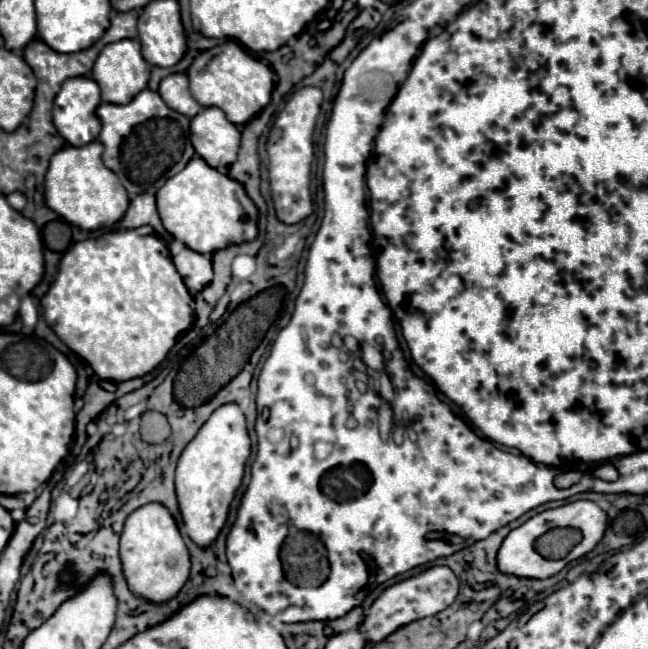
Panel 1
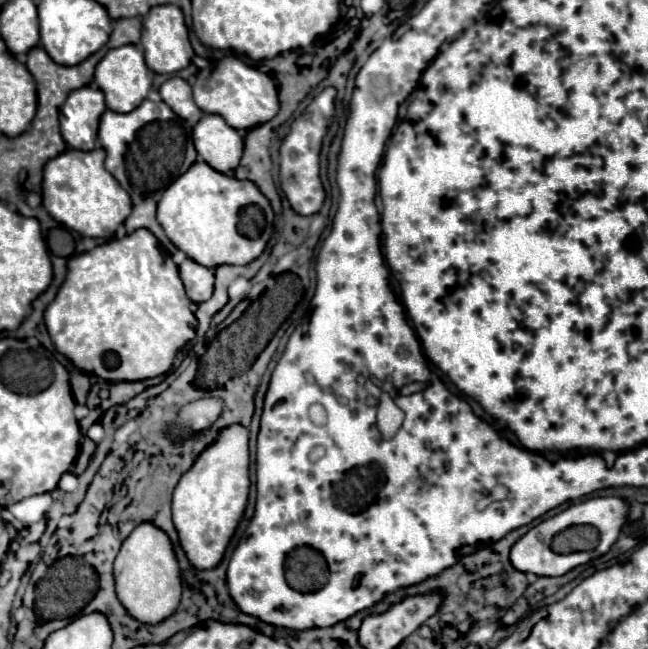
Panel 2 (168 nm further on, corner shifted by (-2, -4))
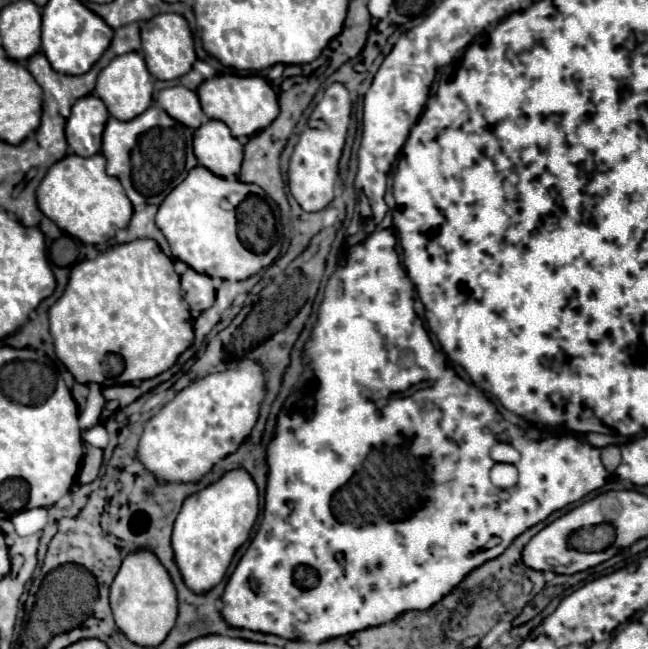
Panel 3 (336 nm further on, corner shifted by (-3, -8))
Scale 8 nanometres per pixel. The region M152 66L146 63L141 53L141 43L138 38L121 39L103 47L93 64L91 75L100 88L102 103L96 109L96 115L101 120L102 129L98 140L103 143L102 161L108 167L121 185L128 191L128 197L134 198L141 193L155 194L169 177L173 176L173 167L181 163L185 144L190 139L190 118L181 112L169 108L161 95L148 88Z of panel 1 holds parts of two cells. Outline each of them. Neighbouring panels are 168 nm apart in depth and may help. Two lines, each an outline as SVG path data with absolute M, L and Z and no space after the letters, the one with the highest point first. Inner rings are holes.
M121 39L103 47L93 64L91 75L100 88L102 102L126 104L137 92L148 88L151 69L152 66L142 56L139 39Z
M149 88L137 92L126 104L102 102L96 115L102 124L98 140L103 143L105 167L117 175L129 198L141 193L155 194L173 176L173 167L183 159L185 144L190 139L190 118L169 108L161 95Z

